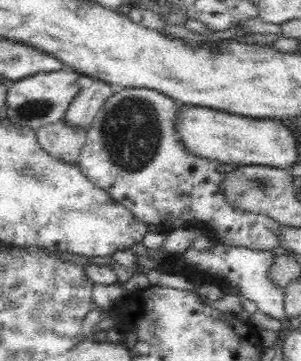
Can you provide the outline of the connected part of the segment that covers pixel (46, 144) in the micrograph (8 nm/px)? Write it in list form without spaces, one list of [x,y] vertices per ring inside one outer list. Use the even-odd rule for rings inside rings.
[[[64,120],[41,125],[36,131],[38,145],[52,157],[77,163],[86,141],[86,126],[72,126]]]

